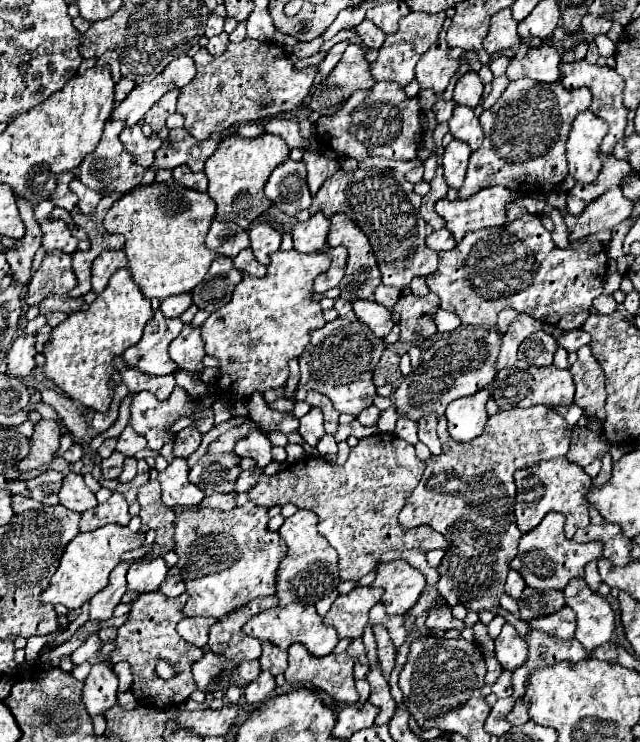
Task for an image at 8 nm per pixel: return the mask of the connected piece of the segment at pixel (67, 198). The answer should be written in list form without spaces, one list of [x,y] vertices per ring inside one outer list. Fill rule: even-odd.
[[[61,173],[57,175],[57,191],[49,197],[51,203],[55,203],[55,207],[63,207],[67,211],[71,211],[77,205],[77,195],[73,195],[69,191],[69,181],[75,177],[75,173]]]

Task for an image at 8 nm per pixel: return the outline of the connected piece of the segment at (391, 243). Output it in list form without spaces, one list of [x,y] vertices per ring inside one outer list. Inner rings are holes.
[[[339,169],[321,185],[313,197],[309,213],[323,213],[327,217],[345,213],[349,219],[353,219],[353,223],[357,223],[357,227],[371,241],[383,283],[403,291],[409,287],[413,277],[429,275],[437,269],[437,253],[425,245],[427,223],[419,215],[419,205],[421,195],[413,191],[413,183],[391,169]]]

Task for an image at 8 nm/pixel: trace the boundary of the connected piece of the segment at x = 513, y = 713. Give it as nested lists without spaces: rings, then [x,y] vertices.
[[[519,699],[515,705],[513,705],[513,709],[509,711],[509,715],[505,717],[511,725],[521,725],[521,723],[525,723],[525,721],[529,721],[529,715],[527,715],[527,705]]]

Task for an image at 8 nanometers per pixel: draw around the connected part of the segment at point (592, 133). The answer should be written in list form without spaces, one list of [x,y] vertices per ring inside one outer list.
[[[581,111],[573,121],[567,139],[567,165],[569,175],[577,183],[593,183],[599,169],[599,145],[607,135],[607,123],[595,117],[591,111]]]

